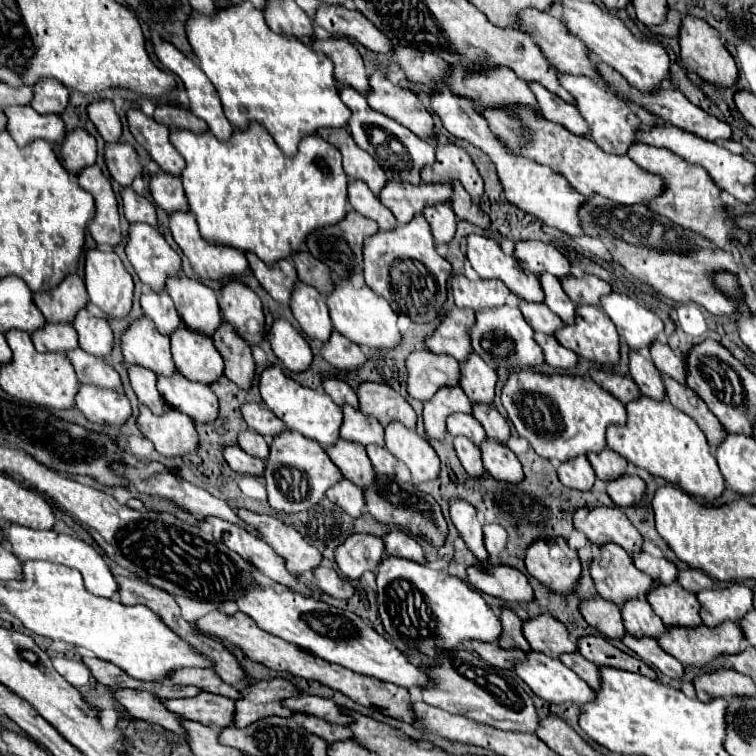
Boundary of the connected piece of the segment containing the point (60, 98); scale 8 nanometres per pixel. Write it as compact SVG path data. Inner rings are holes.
M43 79L33 87L33 101L31 107L37 113L49 115L61 115L69 105L69 89L65 85L59 85L55 79Z

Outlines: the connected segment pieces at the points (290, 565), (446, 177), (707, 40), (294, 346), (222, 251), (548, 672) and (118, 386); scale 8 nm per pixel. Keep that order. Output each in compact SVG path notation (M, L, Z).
M237 509L237 513L241 521L251 525L263 541L267 541L267 545L271 545L271 549L285 559L285 565L293 575L311 571L319 565L321 553L311 547L291 525L285 525L271 515L259 515L247 509Z
M453 143L437 147L435 165L425 167L421 171L421 179L423 179L423 183L461 181L461 185L473 199L481 199L481 195L485 193L483 179L479 175L477 167L473 165L471 157L465 153L465 149L461 149Z
M685 17L679 31L679 45L681 45L681 63L689 73L697 73L703 81L715 85L717 89L731 89L737 85L739 79L737 63L721 43L719 33L711 29L705 21L697 17Z
M275 321L267 333L267 341L275 357L293 373L303 373L313 363L313 353L309 343L299 335L295 327L287 321Z
M175 213L171 217L171 233L173 239L177 241L177 245L181 247L181 251L187 255L193 271L201 277L201 279L213 279L213 281L225 281L225 279L241 279L245 275L245 271L249 269L247 257L245 253L239 253L239 249L231 249L231 247L221 247L221 245L211 245L207 241L203 241L199 227L195 225L195 215L189 213Z
M531 651L527 661L515 665L515 671L531 691L549 705L575 703L583 707L585 703L595 701L595 691L559 659Z
M73 349L67 353L67 357L69 357L71 365L75 367L79 383L123 393L123 383L121 383L119 373L103 359L93 357L93 355L85 353L83 349Z

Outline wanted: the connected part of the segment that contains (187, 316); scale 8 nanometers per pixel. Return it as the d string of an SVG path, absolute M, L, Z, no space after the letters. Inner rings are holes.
M181 275L167 279L167 293L173 299L183 323L191 331L213 337L215 329L219 329L223 323L223 313L213 289L201 281L193 281Z

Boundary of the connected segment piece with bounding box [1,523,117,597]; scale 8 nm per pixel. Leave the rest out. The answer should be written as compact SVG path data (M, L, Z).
M15 523L1 525L1 531L3 531L3 537L5 537L3 545L9 545L19 561L45 559L45 561L59 563L59 565L65 565L65 567L73 567L83 575L85 589L89 593L99 595L99 597L113 597L115 595L117 583L115 583L105 559L91 545L87 545L85 541L81 541L77 537L71 537L71 535L59 535L55 531L37 531L37 529L29 529L29 527L23 527L23 525L19 527Z

